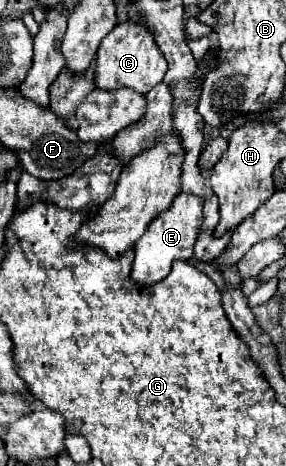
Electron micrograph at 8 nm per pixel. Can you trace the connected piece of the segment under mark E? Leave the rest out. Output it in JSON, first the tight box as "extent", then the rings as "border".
{"extent":[130,193,202,285],"border":[[[178,193],[176,199],[172,201],[170,209],[166,209],[164,213],[160,213],[154,223],[150,223],[150,227],[146,229],[146,233],[140,237],[140,241],[134,245],[134,265],[130,271],[130,277],[138,283],[138,285],[154,285],[158,281],[162,281],[168,273],[174,261],[178,259],[192,259],[194,255],[194,243],[198,237],[198,231],[202,227],[202,197],[196,195],[186,195],[186,193]]]}

